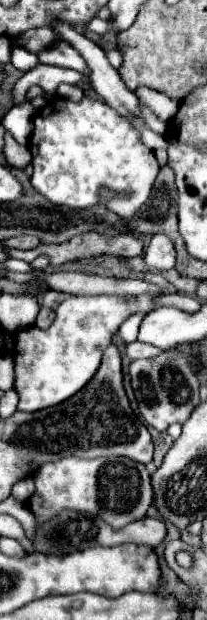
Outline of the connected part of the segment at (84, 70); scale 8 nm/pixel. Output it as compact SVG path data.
M56 41L54 45L50 45L50 49L44 49L42 53L36 53L36 55L38 55L40 63L74 69L74 71L80 71L82 75L88 75L88 67L86 67L84 59L64 41Z

